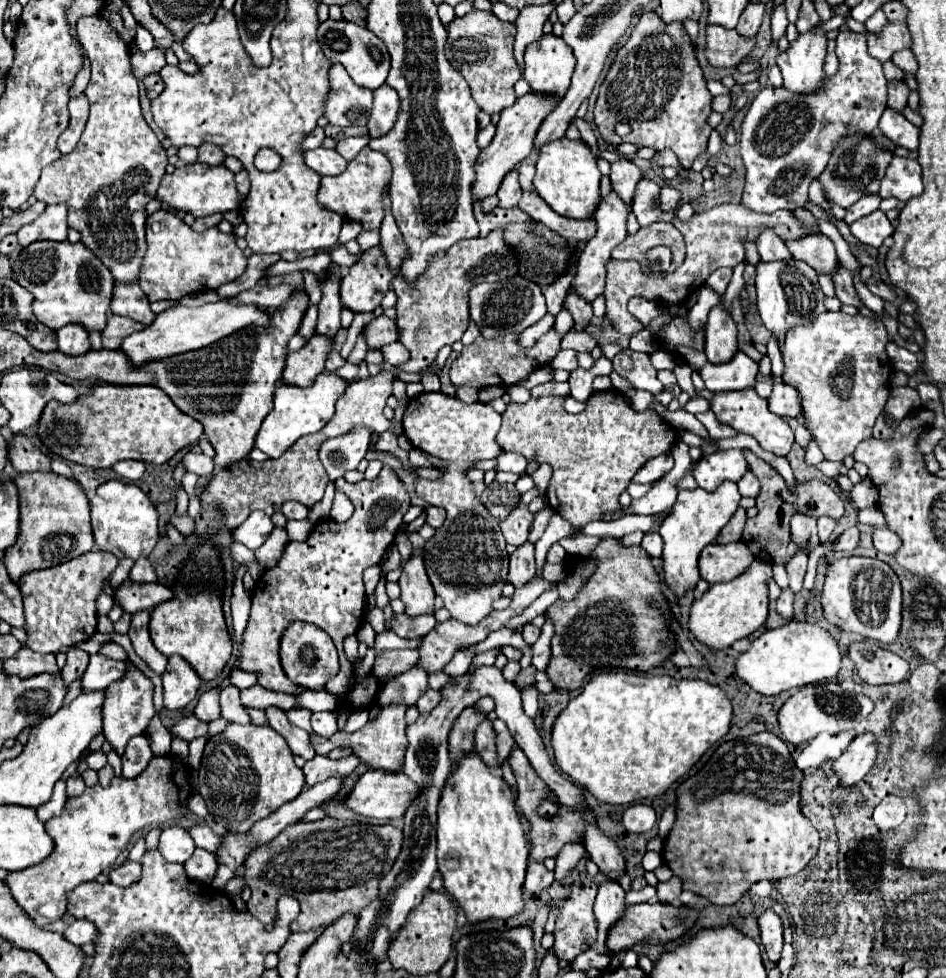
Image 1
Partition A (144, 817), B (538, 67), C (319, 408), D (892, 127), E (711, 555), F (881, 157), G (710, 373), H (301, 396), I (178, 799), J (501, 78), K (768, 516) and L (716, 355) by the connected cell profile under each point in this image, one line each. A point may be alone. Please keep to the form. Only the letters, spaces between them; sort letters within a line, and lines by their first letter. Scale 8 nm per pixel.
A I
B
C H
D
E
F
G
J
K
L

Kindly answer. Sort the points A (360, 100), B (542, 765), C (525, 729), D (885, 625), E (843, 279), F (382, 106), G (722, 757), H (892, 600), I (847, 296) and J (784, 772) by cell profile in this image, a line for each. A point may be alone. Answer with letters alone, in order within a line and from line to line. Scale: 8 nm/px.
A
B C
D H
E I
F
G J

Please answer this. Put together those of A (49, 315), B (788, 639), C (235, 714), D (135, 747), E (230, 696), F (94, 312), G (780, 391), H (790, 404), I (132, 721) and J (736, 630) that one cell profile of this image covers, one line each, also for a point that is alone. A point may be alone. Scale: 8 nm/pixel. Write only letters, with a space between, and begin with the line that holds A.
A F
B
C E
D
G H
I
J

